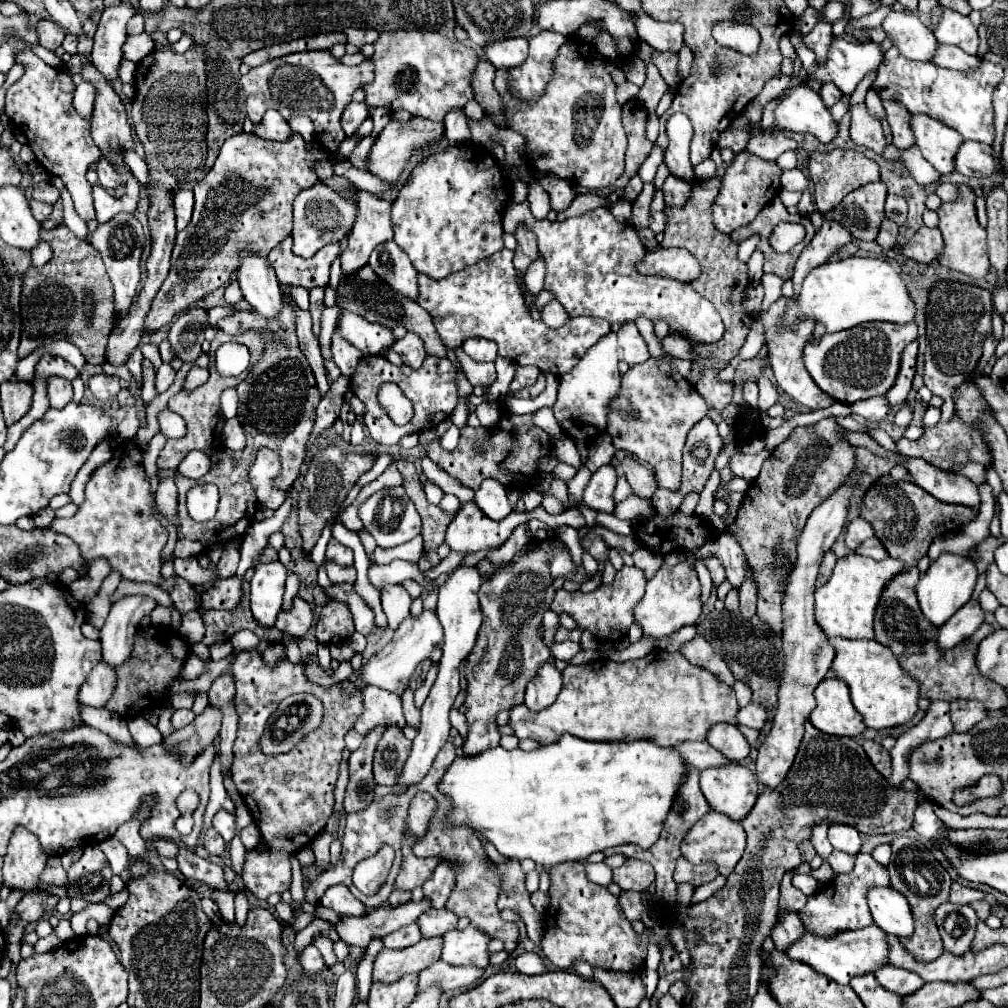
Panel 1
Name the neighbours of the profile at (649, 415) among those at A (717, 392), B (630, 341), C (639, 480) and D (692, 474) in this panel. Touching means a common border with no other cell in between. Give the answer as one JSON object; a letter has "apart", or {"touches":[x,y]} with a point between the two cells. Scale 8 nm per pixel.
{"A":{"touches":[700,396]},"B":{"touches":[640,363]},"C":{"touches":[647,465]},"D":{"touches":[683,448]}}

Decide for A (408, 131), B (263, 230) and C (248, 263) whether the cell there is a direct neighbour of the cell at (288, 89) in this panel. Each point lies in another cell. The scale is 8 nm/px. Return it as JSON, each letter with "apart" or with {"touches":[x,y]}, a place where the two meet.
{"A":"apart","B":{"touches":[323,149]},"C":"apart"}

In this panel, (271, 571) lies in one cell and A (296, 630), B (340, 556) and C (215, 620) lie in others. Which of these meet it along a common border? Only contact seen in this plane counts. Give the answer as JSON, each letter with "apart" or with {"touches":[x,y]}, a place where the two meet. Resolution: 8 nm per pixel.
{"A":{"touches":[276,618]},"B":"apart","C":{"touches":[250,603]}}

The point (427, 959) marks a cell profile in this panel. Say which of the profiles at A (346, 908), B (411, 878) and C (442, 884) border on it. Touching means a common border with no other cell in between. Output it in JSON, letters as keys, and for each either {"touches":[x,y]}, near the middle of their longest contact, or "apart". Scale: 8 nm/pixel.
{"A":"apart","B":"apart","C":"apart"}

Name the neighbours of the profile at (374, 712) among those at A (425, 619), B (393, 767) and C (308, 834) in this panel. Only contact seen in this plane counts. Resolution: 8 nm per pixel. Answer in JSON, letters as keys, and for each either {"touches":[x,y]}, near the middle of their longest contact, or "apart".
{"A":{"touches":[385,689]},"B":{"touches":[395,727]},"C":{"touches":[362,711]}}

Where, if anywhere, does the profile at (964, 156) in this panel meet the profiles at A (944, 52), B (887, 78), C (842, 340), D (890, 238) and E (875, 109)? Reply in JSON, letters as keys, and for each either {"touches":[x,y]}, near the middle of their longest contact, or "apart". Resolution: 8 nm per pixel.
{"A":"apart","B":{"touches":[979,141]},"C":"apart","D":"apart","E":"apart"}

